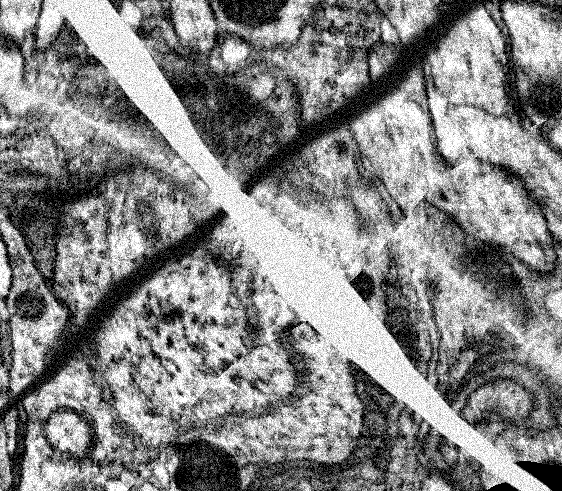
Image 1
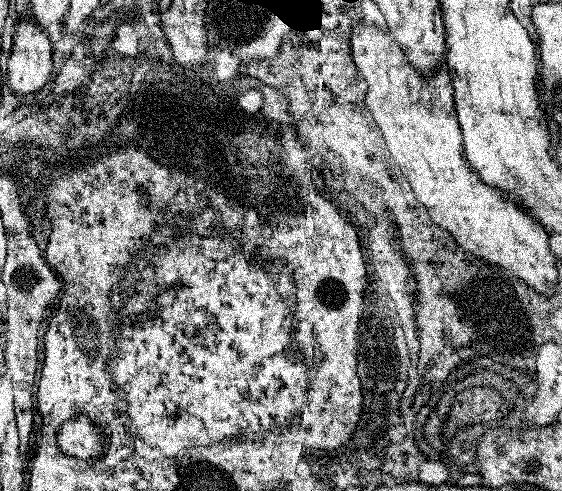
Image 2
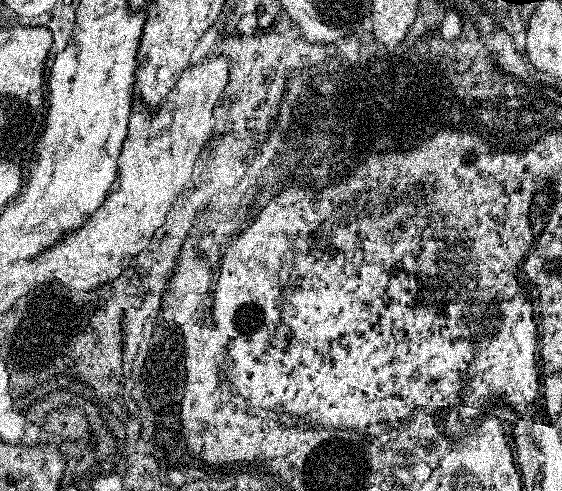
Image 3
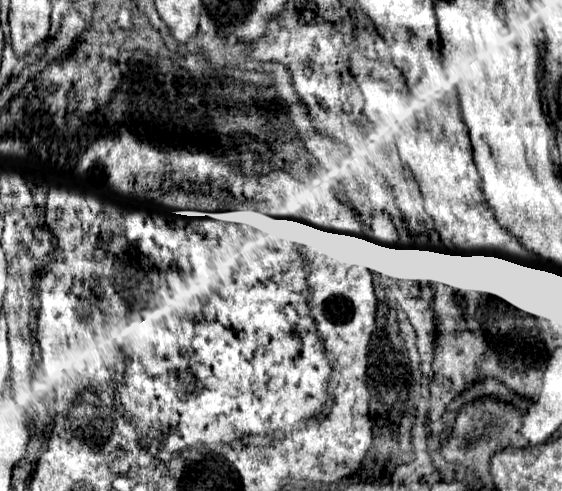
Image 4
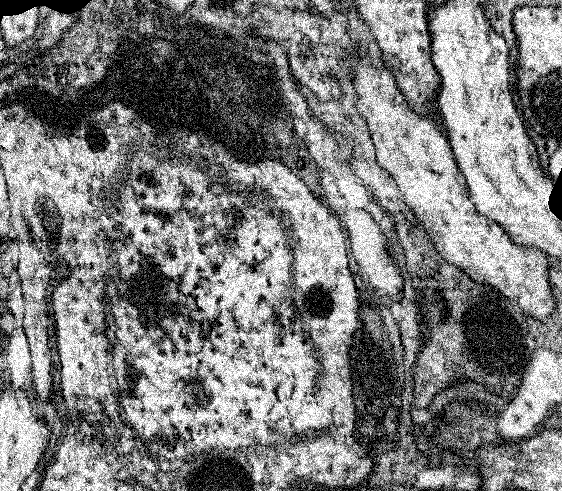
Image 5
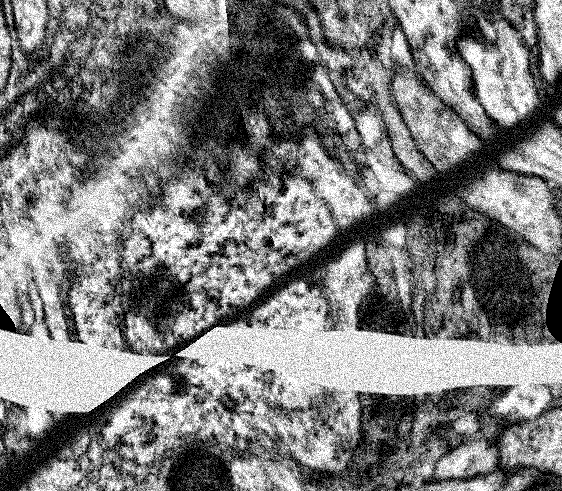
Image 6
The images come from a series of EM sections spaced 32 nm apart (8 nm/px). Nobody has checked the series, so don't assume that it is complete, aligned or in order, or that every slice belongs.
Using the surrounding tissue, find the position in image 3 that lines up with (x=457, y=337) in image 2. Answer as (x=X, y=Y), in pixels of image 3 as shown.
(x=87, y=350)

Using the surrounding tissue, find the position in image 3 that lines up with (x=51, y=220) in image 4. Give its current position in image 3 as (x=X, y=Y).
(x=526, y=245)

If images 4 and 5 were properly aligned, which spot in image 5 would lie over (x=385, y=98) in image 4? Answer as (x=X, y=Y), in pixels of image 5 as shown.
(x=375, y=93)

